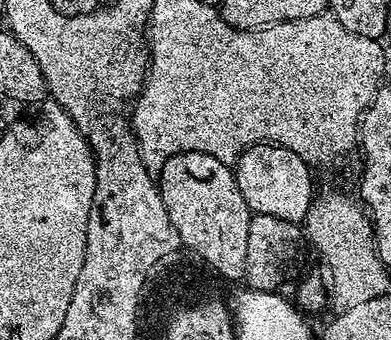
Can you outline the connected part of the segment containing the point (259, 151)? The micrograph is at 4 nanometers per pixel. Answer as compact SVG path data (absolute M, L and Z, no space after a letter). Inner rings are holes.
M258 142L239 157L233 169L237 188L241 188L241 196L245 196L245 204L252 215L275 216L296 224L306 219L312 201L316 197L317 186L311 183L312 167L308 166L305 160L301 160L297 152L289 152L289 148L272 142Z

